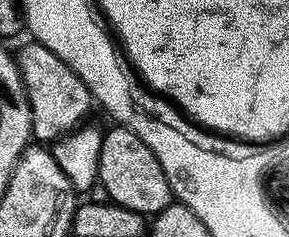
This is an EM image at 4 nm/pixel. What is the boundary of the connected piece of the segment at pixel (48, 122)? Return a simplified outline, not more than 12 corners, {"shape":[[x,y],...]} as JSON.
{"shape":[[52,49],[16,51],[30,134],[53,145],[83,126],[90,91]]}

